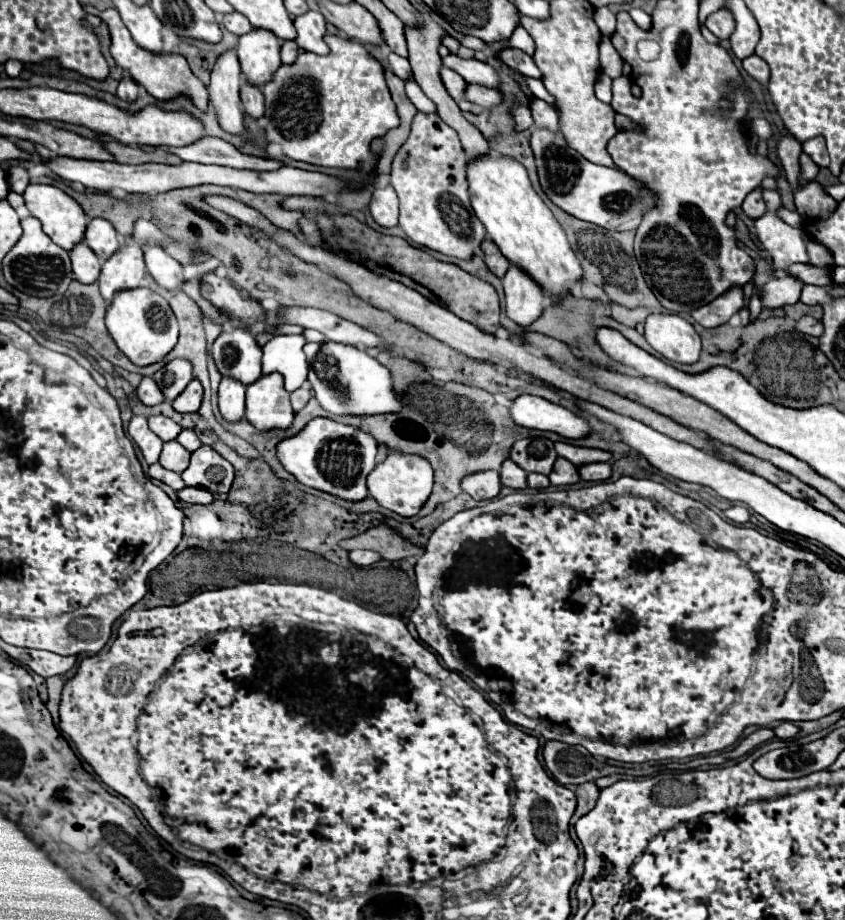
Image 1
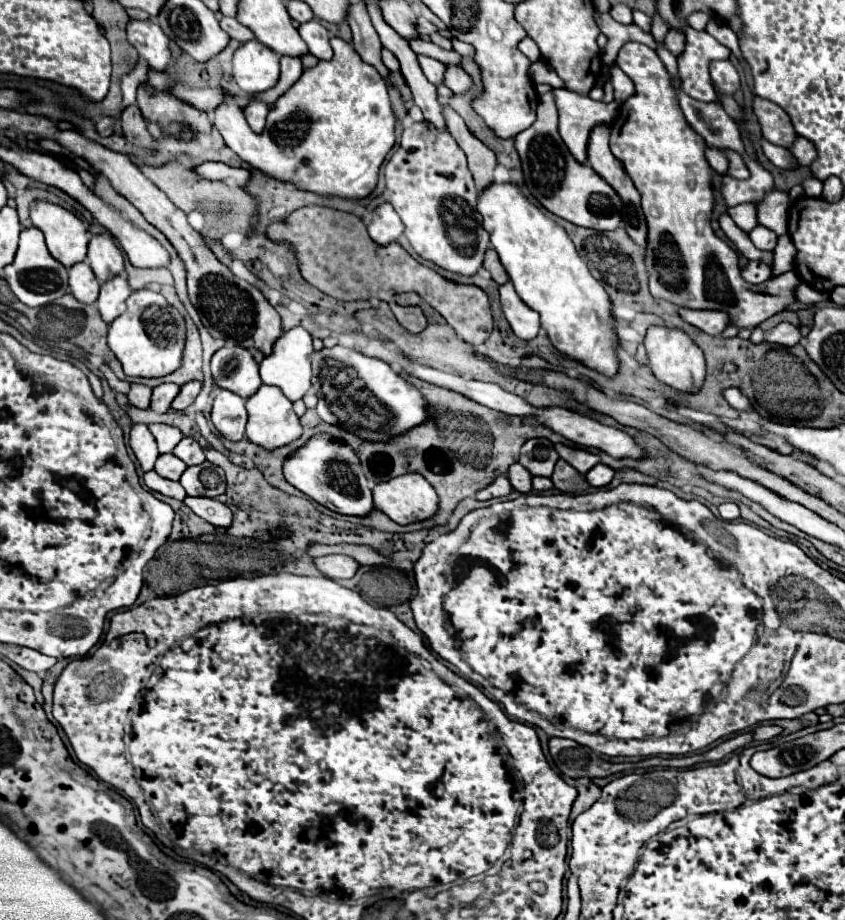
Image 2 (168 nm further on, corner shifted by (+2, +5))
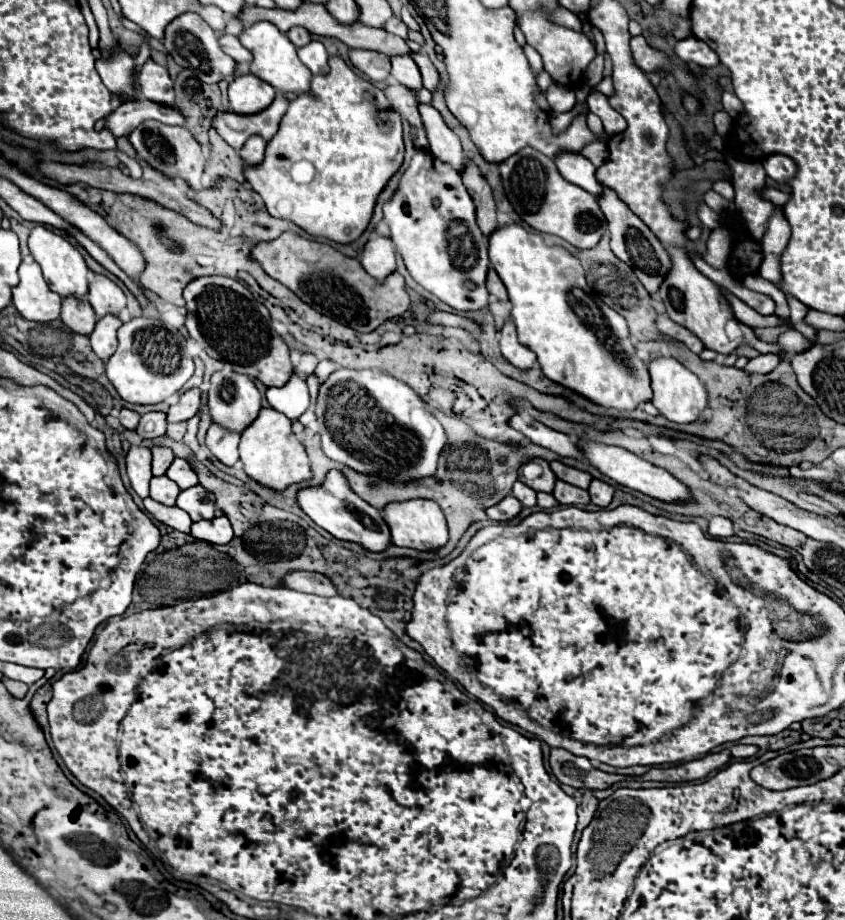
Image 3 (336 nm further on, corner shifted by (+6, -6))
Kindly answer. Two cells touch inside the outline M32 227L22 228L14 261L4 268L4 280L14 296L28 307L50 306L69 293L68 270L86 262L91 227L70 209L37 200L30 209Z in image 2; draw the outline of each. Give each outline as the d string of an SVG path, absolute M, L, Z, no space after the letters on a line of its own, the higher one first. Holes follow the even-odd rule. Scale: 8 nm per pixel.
M45 200L34 202L30 211L31 224L37 227L38 231L43 232L45 244L47 244L49 254L54 257L54 260L60 261L67 270L77 263L86 262L90 238L94 237L91 227L86 222L78 218L72 210Z
M35 226L22 228L14 261L4 268L4 280L14 296L31 308L50 306L69 293L68 270L49 254L43 232Z

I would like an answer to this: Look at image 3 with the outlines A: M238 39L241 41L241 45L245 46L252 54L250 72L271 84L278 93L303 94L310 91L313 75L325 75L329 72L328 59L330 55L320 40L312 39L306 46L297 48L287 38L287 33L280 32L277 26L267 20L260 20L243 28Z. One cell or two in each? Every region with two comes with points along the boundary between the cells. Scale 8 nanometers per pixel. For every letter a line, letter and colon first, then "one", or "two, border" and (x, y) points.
A: two, border (298, 48), (298, 58), (314, 74)

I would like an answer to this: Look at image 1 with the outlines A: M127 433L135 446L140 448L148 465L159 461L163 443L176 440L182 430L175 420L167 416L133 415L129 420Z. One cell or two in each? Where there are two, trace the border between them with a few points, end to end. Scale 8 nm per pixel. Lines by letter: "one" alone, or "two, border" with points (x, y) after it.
A: two, border (148, 417), (148, 427), (163, 442)

